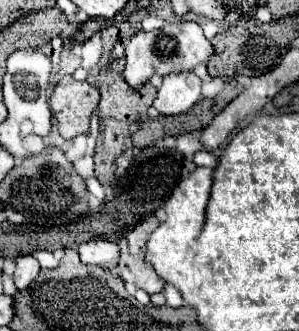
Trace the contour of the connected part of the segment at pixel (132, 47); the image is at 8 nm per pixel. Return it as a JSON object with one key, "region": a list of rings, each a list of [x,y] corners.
{"region":[[[178,22],[178,24],[166,24],[160,30],[152,32],[138,32],[136,36],[130,38],[126,46],[126,70],[124,70],[124,80],[128,82],[130,88],[140,90],[154,74],[158,76],[168,76],[168,74],[178,74],[186,70],[194,70],[198,64],[208,62],[208,58],[214,54],[212,44],[206,40],[202,34],[200,24],[196,22]]]}

